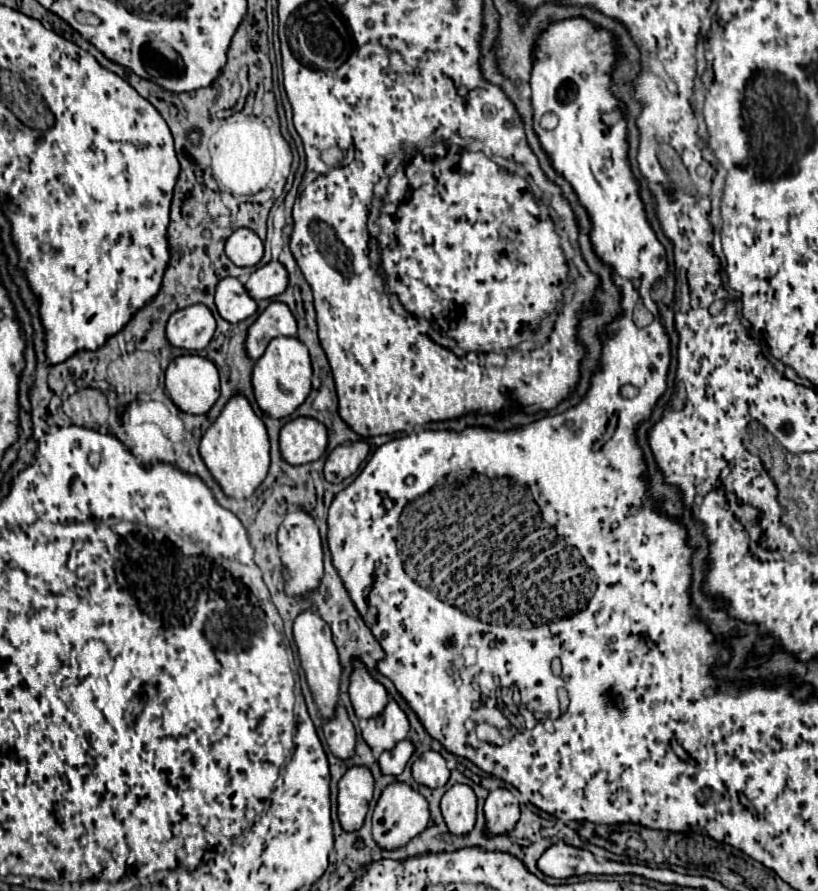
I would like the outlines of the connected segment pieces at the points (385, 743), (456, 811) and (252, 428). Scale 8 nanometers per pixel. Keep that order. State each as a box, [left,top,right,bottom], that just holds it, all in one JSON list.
[[362,699,408,755],[442,783,476,833],[200,393,270,497]]

